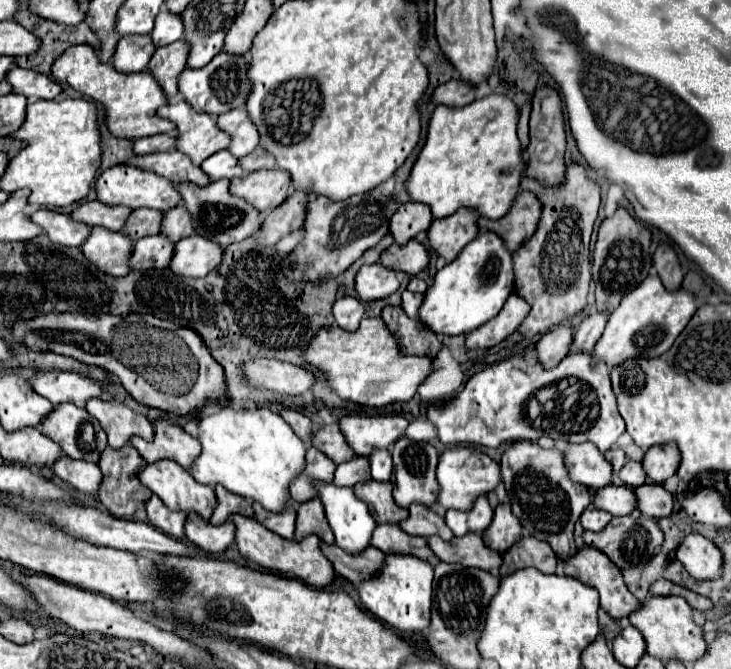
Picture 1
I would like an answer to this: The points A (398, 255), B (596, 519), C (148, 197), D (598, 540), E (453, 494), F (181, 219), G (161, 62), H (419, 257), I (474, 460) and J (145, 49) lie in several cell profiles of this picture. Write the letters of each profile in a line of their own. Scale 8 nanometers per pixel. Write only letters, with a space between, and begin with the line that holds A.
A H
B
C
D
E I
F
G
J

